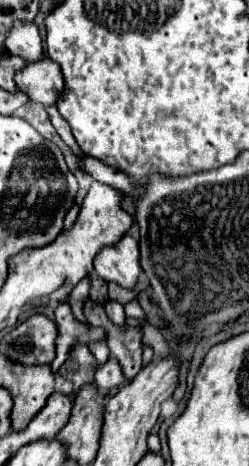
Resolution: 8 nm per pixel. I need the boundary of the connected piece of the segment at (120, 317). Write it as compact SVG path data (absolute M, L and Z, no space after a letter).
M108 301L104 305L108 318L117 326L125 326L125 312L122 304L116 301Z

